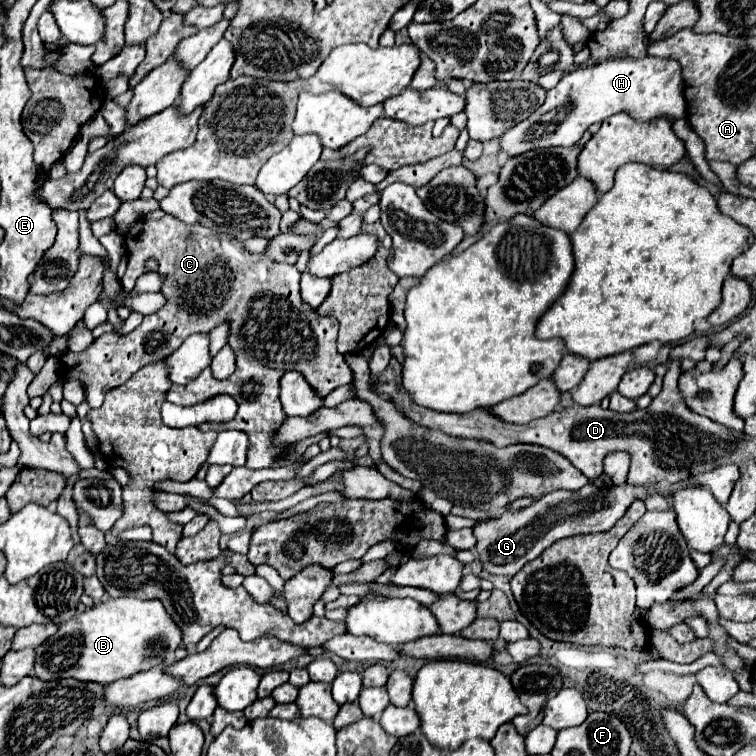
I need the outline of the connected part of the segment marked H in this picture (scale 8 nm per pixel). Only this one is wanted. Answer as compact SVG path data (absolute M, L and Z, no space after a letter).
M652 56L642 60L608 58L598 66L572 70L548 92L546 102L534 114L498 138L500 152L506 152L508 158L514 158L536 148L574 146L590 124L602 122L618 112L626 112L636 122L646 122L662 114L684 118L686 100L680 64L676 64L676 60Z

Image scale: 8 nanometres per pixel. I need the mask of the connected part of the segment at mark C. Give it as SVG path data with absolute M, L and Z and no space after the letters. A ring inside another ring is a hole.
M172 216L160 220L140 218L126 230L124 246L128 252L128 268L122 278L124 290L132 290L136 280L148 272L146 262L156 260L156 274L164 278L160 292L164 294L166 304L158 312L144 316L142 324L128 336L116 336L110 332L100 336L80 354L66 352L60 358L60 374L66 370L68 378L82 382L88 404L100 408L108 390L122 386L145 365L171 355L191 334L208 333L207 329L213 328L213 318L218 318L218 324L230 324L228 346L236 354L236 372L228 380L216 380L208 367L192 382L172 386L166 398L172 404L194 406L218 394L232 396L238 402L238 412L230 422L204 422L198 428L204 432L246 432L250 440L246 466L252 470L270 468L280 456L280 450L270 446L270 436L286 418L280 406L280 378L286 370L300 372L322 397L334 388L352 382L352 372L344 356L336 350L336 320L332 320L332 316L322 318L300 300L300 272L296 266L274 262L262 254L252 254L230 234L200 224L188 226ZM164 333L166 340L163 344L150 353L144 349L144 342L164 340Z

